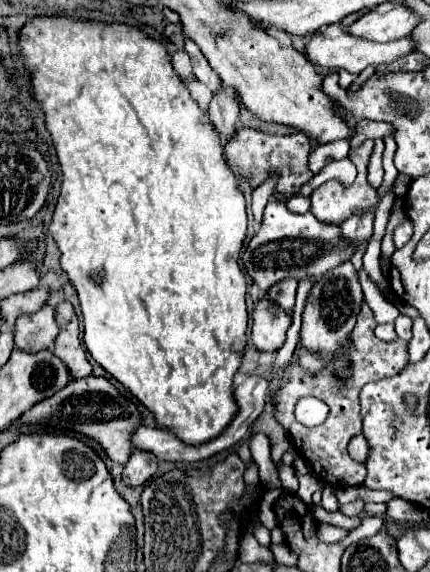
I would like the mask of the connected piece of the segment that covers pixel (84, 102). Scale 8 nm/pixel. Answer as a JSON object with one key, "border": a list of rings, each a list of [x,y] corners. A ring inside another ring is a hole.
{"border":[[[34,18],[20,32],[20,52],[24,66],[32,72],[32,92],[46,114],[46,128],[54,138],[58,162],[64,172],[60,200],[54,210],[50,232],[62,252],[60,266],[74,284],[84,316],[84,344],[92,358],[132,392],[154,416],[156,424],[168,428],[184,444],[200,446],[214,440],[236,418],[234,374],[240,368],[246,348],[246,278],[238,264],[246,240],[246,200],[240,192],[238,176],[226,164],[220,138],[212,124],[202,124],[204,112],[192,100],[186,84],[176,76],[170,56],[158,40],[124,24],[72,22],[68,18]]]}

